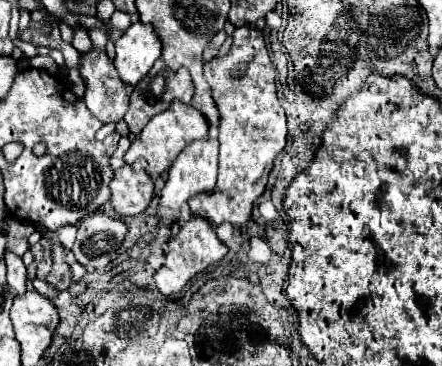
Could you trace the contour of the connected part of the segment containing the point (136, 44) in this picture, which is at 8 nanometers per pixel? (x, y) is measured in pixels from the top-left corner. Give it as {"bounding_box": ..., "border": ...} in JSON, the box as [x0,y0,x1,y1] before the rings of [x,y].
{"bounding_box":[114,23,162,85],"border":[[[132,23],[132,27],[116,41],[116,59],[114,65],[118,67],[118,75],[126,85],[136,85],[154,65],[156,59],[162,55],[162,43],[158,43],[158,33],[154,27],[144,23]]]}

